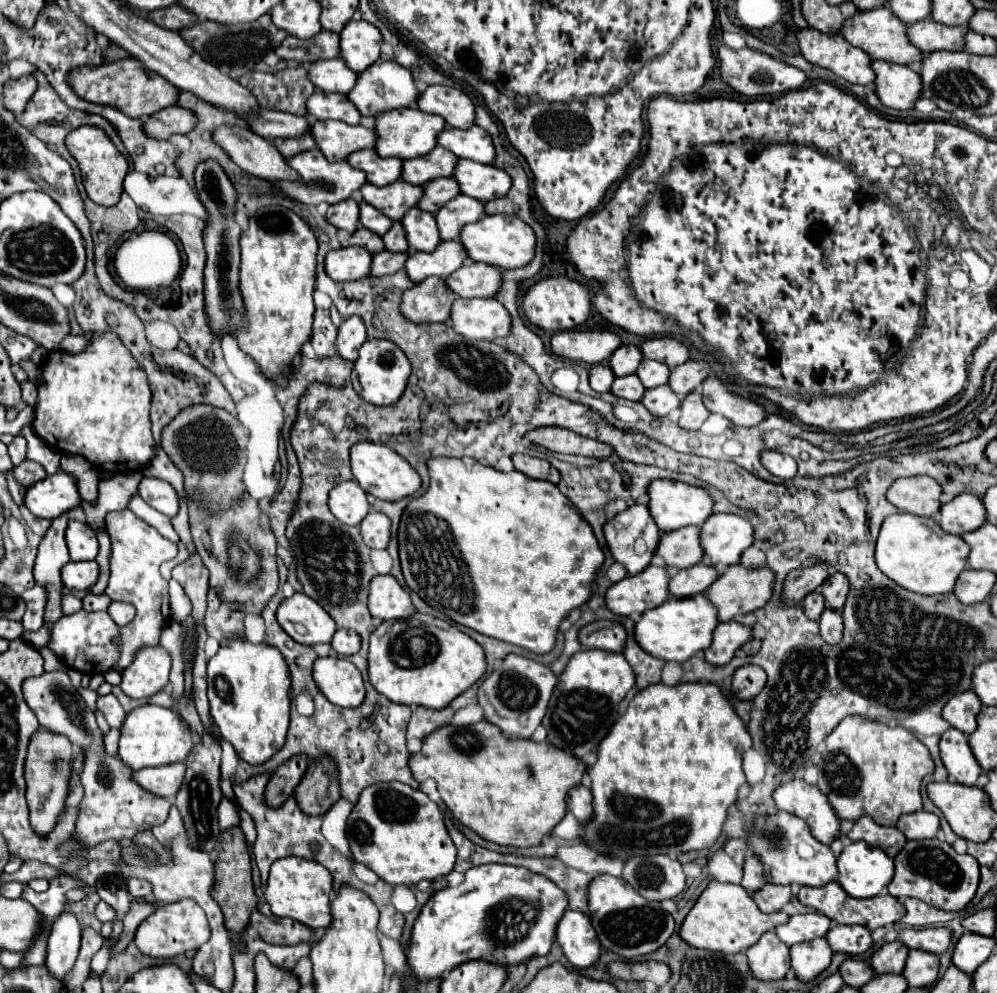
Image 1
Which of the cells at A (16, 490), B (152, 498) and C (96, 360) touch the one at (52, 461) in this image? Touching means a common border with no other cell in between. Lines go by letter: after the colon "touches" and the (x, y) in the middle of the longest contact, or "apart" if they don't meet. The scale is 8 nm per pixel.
A: apart
B: apart
C: touches (45, 440)

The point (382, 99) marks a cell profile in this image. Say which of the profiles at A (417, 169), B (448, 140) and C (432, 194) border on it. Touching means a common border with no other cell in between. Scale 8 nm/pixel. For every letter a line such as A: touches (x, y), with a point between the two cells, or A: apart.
A: apart
B: apart
C: apart

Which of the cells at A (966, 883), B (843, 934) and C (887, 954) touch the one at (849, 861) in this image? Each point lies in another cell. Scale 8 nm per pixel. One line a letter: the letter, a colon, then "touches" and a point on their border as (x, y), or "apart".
A: touches (893, 874)
B: apart
C: apart

